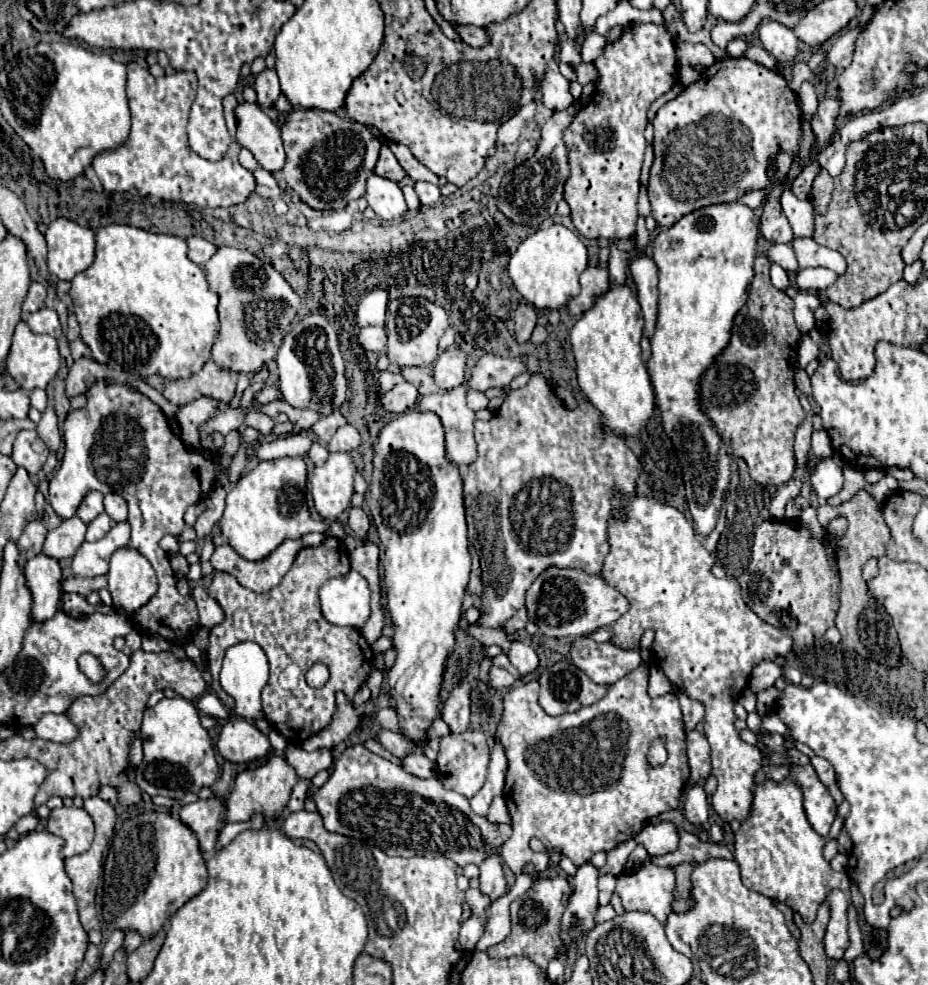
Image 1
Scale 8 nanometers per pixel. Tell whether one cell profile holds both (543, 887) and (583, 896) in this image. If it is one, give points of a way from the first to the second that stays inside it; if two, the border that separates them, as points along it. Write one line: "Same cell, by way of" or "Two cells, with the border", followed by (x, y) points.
Two cells, with the border (570, 878), (570, 882), (573, 885), (573, 894), (560, 924), (560, 938), (570, 945)

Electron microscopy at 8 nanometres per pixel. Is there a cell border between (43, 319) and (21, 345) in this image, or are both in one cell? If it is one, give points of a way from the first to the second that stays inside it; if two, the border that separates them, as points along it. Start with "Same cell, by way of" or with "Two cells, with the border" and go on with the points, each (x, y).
Two cells, with the border (24, 320), (26, 321), (26, 324), (28, 324), (30, 330), (34, 334), (48, 334), (48, 336), (53, 336), (57, 339)

